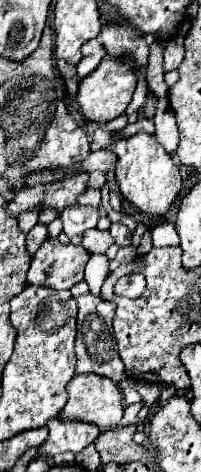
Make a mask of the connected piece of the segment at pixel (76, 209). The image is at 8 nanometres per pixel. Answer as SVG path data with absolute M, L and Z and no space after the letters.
M72 204L68 206L62 214L62 230L66 236L76 236L76 234L84 234L86 230L94 228L96 222L100 218L100 210L90 208L90 206L80 206L80 204Z

